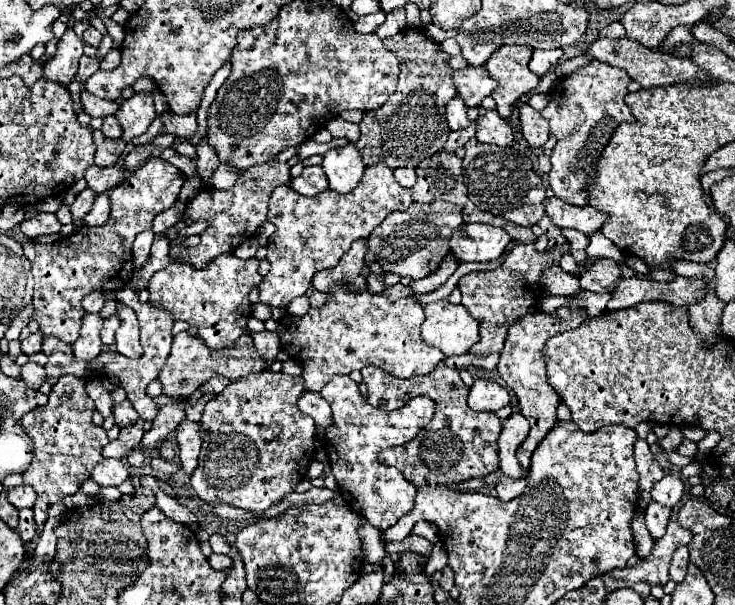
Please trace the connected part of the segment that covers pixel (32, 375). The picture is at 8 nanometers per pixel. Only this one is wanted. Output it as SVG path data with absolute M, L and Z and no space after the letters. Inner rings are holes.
M28 361L28 363L22 367L20 379L22 379L28 387L32 387L34 391L38 391L38 387L40 387L40 385L44 383L44 379L46 379L44 367L42 367L42 365L36 365L36 363L32 363L32 361Z

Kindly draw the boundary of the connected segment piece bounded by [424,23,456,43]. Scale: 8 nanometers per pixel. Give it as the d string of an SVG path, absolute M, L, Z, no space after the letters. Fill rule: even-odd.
M430 23L424 31L426 31L426 35L428 35L434 43L440 43L440 41L444 41L444 39L448 39L448 37L454 37L454 35L456 35L456 31L444 31L444 29L436 27L434 23Z

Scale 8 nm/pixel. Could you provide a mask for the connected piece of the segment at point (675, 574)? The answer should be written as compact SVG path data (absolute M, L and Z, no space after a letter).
M680 545L674 553L672 553L672 563L670 563L670 579L680 583L686 575L686 567L688 567L688 547Z

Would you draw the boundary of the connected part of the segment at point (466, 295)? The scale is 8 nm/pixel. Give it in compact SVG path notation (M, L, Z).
M514 243L504 263L494 271L478 271L468 273L458 281L458 289L462 291L462 305L470 311L472 317L480 321L480 341L470 349L476 357L486 357L490 353L500 353L506 341L510 325L518 319L534 313L538 309L538 301L542 299L542 273L546 267L558 265L562 255L570 253L570 243L556 245L546 251L538 251L534 243Z

